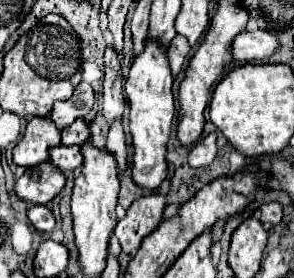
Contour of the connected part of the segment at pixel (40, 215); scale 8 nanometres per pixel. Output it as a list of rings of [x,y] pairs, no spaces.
[[[31,206],[27,216],[37,232],[51,232],[55,228],[55,216],[47,206]]]

